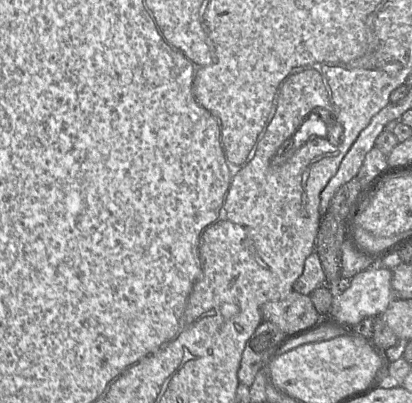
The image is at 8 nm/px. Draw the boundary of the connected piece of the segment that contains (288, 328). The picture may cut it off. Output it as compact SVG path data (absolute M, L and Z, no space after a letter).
M292 291L286 298L265 303L263 322L270 322L284 333L297 333L311 327L319 315L309 296Z

